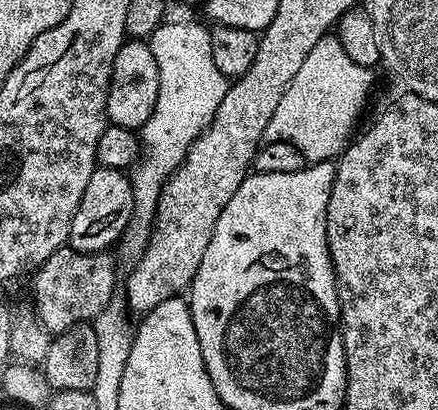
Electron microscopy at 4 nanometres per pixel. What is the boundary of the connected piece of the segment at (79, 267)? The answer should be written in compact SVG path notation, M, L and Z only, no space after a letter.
M66 246L55 254L51 254L51 258L47 258L47 262L43 262L41 267L32 273L33 302L31 304L41 322L41 327L48 330L50 334L56 334L66 332L75 324L92 322L97 319L97 315L114 299L113 286L117 268L113 265L113 260L109 255L108 251L76 252L74 248Z

